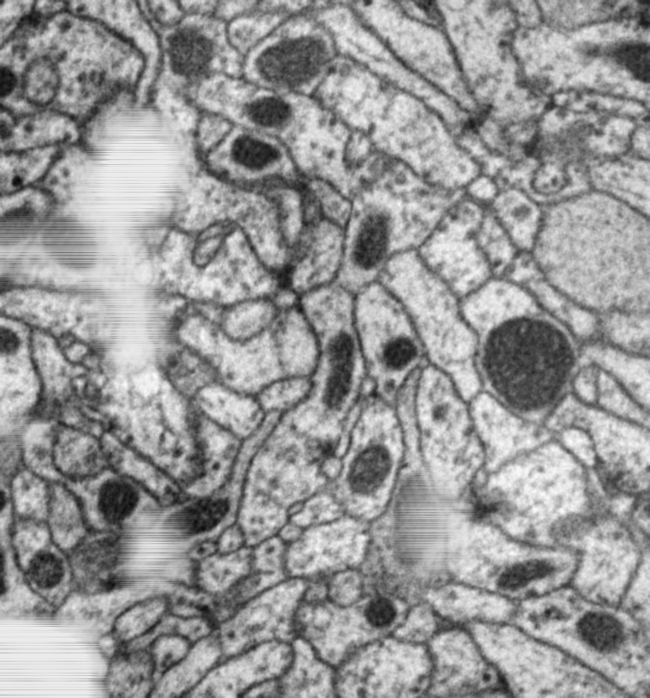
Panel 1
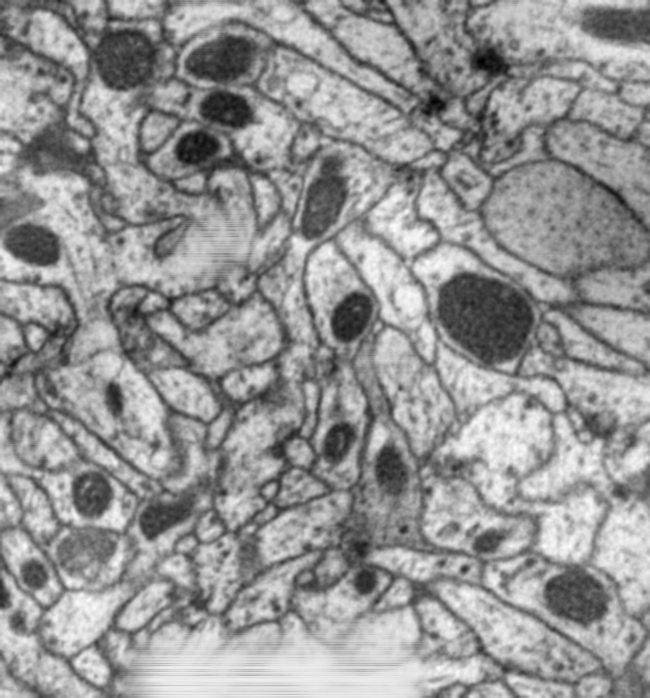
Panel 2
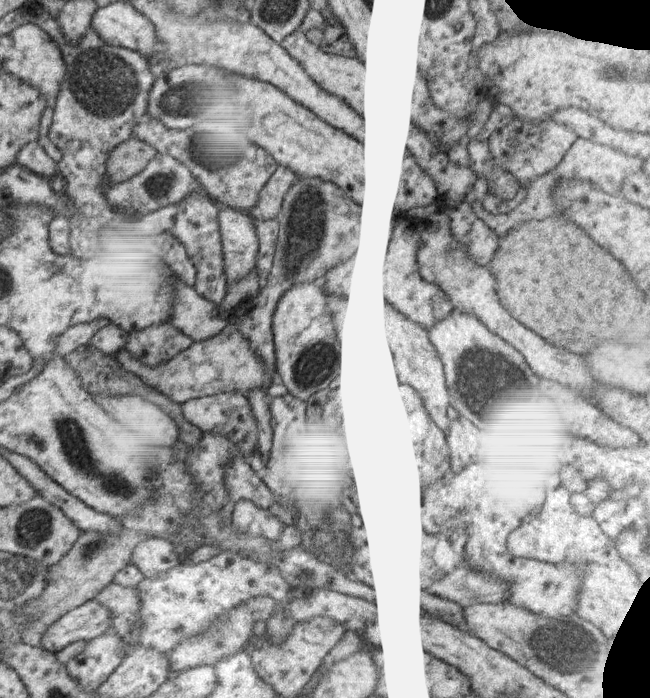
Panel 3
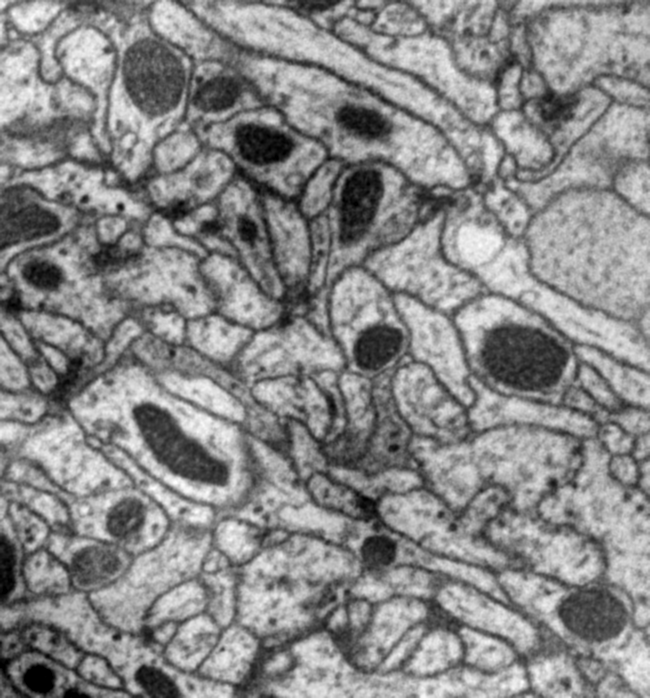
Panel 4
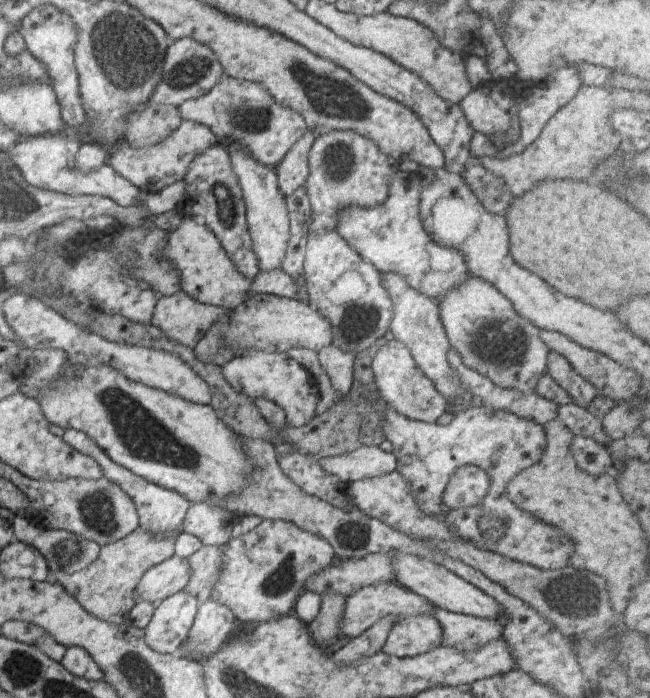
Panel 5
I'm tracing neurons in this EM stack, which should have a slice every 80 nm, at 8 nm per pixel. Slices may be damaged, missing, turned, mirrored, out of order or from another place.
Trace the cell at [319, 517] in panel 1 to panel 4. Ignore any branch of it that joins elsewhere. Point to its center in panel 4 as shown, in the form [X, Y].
[335, 496]

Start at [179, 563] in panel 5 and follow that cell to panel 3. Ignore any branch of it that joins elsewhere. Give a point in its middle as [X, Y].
[89, 620]

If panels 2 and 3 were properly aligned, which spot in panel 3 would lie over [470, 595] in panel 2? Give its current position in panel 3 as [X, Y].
[457, 642]

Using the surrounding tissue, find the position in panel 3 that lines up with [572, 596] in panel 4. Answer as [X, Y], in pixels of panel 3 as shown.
[542, 628]

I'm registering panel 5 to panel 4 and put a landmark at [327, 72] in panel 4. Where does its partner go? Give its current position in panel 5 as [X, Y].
[300, 48]

